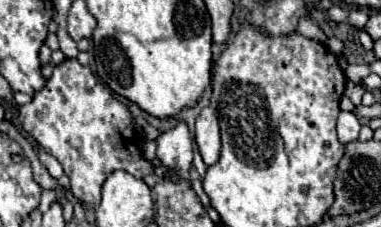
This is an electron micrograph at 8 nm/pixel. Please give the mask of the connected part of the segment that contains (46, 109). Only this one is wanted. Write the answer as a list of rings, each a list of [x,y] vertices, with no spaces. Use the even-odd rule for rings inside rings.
[[[64,59],[62,63],[54,65],[52,77],[48,83],[34,95],[30,105],[18,107],[18,119],[22,121],[24,131],[36,139],[50,155],[54,155],[60,165],[64,167],[64,173],[70,177],[70,191],[76,199],[86,203],[88,207],[96,207],[100,203],[102,185],[116,169],[122,169],[130,173],[136,179],[146,177],[152,171],[152,163],[142,157],[140,141],[134,137],[132,127],[132,115],[128,113],[126,105],[122,105],[100,81],[94,77],[90,67],[82,67],[76,59]]]

